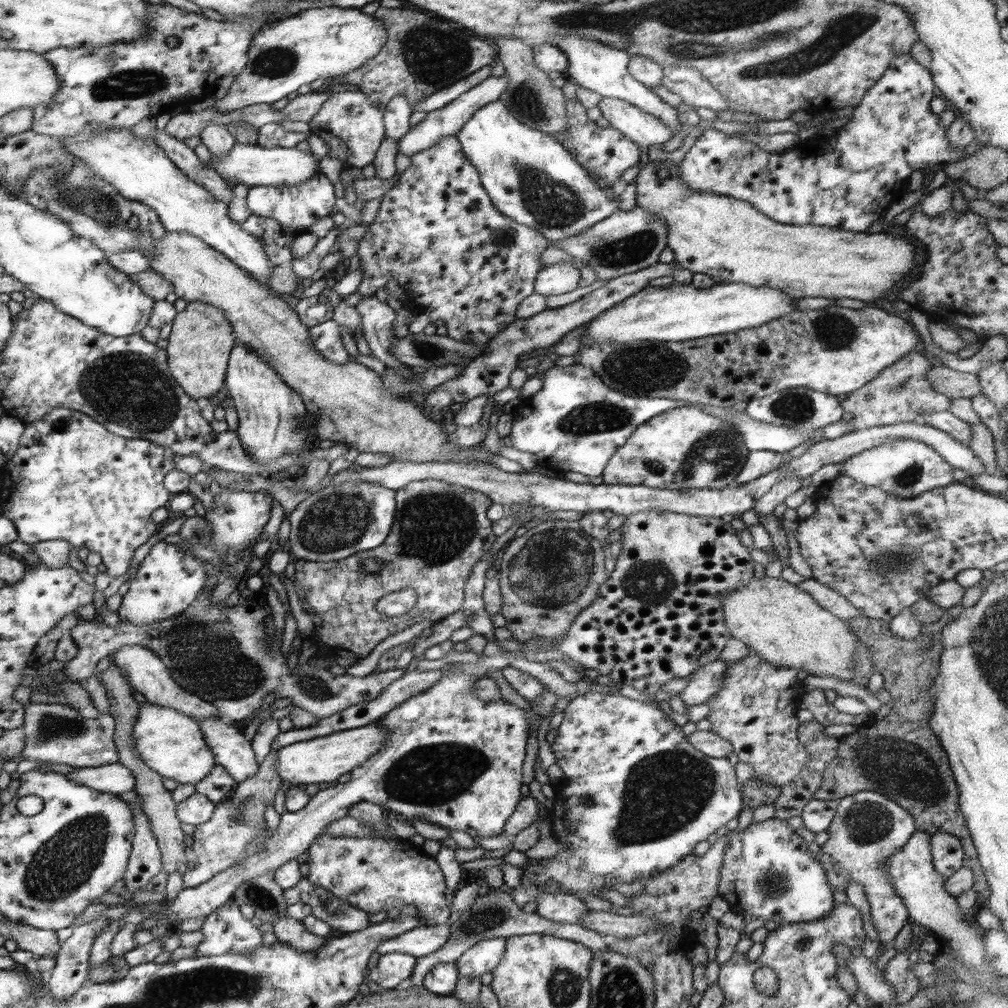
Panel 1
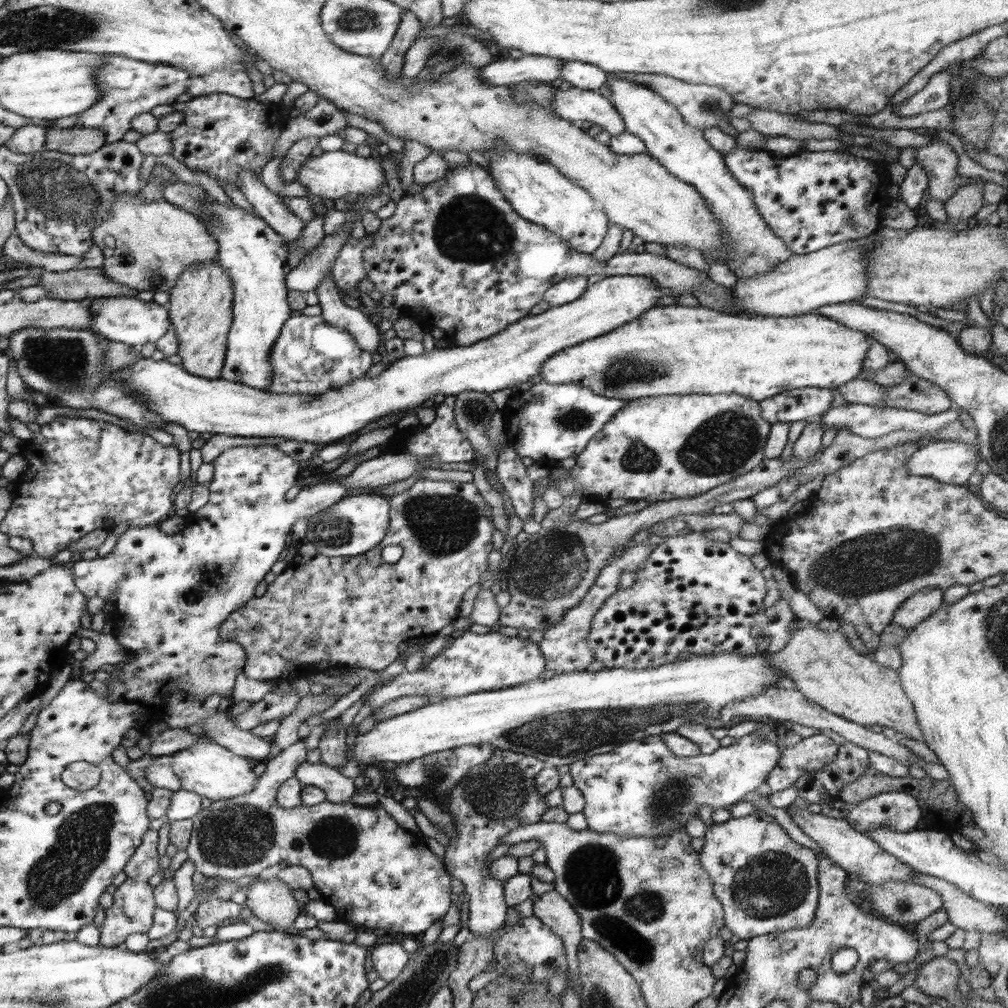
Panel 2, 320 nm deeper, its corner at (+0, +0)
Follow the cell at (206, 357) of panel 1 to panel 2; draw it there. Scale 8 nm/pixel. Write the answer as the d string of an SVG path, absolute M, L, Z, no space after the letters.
M218 260L190 265L177 278L177 284L169 291L169 319L178 340L178 355L190 374L200 378L221 379L225 366L226 336L232 327L233 280L229 270Z

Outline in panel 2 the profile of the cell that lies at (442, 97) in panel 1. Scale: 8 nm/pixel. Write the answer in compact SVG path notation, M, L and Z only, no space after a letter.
M524 54L521 58L506 57L505 59L492 61L479 70L481 81L489 85L496 86L514 86L526 80L535 80L536 82L550 83L561 77L563 60L549 56Z

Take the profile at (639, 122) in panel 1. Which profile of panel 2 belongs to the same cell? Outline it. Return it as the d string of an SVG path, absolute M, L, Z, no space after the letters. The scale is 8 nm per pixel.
M579 87L558 89L554 92L551 106L556 115L573 124L591 122L603 126L613 137L625 131L624 121L613 102L598 91L581 90Z

